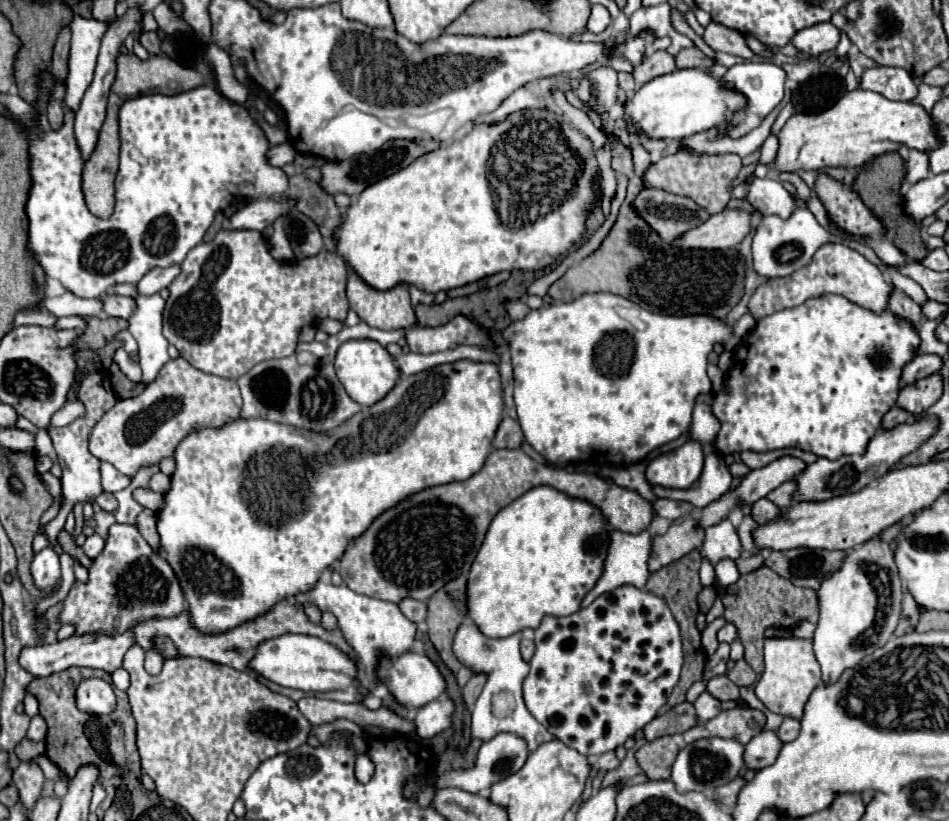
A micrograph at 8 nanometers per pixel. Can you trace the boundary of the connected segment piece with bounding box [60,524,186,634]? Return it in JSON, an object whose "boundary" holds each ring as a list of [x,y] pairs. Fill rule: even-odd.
{"boundary":[[[114,524],[110,528],[110,534],[108,534],[102,554],[94,560],[94,564],[90,568],[88,584],[74,582],[70,594],[64,600],[64,610],[60,614],[60,620],[62,620],[62,624],[76,624],[76,634],[82,634],[82,632],[122,632],[122,628],[134,628],[144,618],[176,616],[184,610],[184,602],[186,600],[184,600],[180,580],[174,574],[168,560],[164,556],[156,554],[148,546],[148,542],[142,538],[142,534],[138,532],[136,526]],[[146,578],[152,578],[150,588],[144,588],[148,584]]]}

